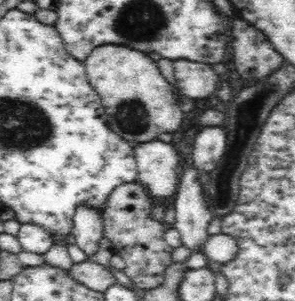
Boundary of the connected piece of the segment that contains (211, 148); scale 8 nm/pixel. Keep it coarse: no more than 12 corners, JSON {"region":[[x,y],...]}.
{"region":[[225,126],[204,127],[192,147],[198,169],[210,173],[226,150]]}

